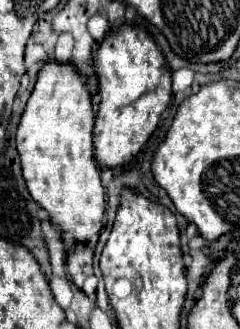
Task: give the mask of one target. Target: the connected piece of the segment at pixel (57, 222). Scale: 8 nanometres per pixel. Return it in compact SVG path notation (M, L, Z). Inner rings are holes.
M48 61L38 73L36 87L22 113L16 149L20 153L26 187L32 199L46 209L58 231L74 237L74 243L90 243L104 227L104 187L92 143L94 111L90 93L72 65Z

